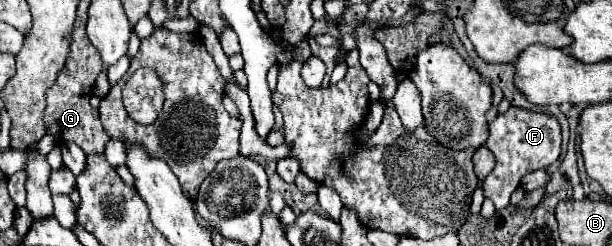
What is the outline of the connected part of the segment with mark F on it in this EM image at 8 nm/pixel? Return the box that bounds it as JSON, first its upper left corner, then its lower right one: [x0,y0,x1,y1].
[482,106,562,210]

